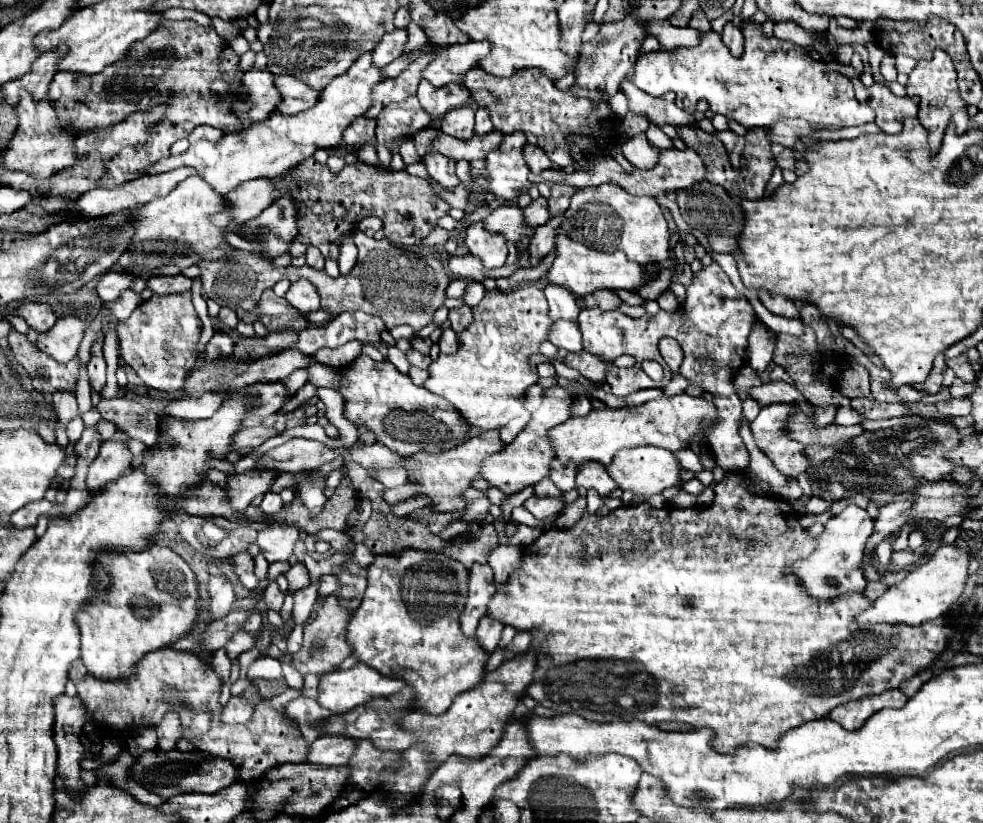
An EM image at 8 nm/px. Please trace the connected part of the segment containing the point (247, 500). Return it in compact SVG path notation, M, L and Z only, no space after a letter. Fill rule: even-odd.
M250 469L228 477L228 497L236 511L244 511L258 495L264 495L280 473L274 469Z

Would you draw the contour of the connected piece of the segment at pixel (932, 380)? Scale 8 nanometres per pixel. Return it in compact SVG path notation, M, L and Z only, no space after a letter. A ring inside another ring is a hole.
M938 355L938 371L932 371L928 375L928 379L920 385L922 391L926 393L938 393L942 387L942 379L944 379L944 371L946 371L946 363L944 363L944 355Z

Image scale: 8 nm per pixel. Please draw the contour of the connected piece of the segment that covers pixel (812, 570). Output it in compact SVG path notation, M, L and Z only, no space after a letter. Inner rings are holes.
M848 505L840 515L834 515L824 533L818 537L818 547L808 559L798 561L790 567L804 583L810 595L832 599L846 591L862 591L866 587L864 581L864 545L868 537L874 533L874 519L868 517L866 509L856 505Z

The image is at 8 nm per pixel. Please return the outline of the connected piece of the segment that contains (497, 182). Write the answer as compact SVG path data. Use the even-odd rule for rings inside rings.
M516 131L504 137L498 151L488 153L486 157L486 177L490 179L488 191L498 199L512 201L520 195L526 195L532 187L528 175L530 167L522 155L526 145L526 135Z

